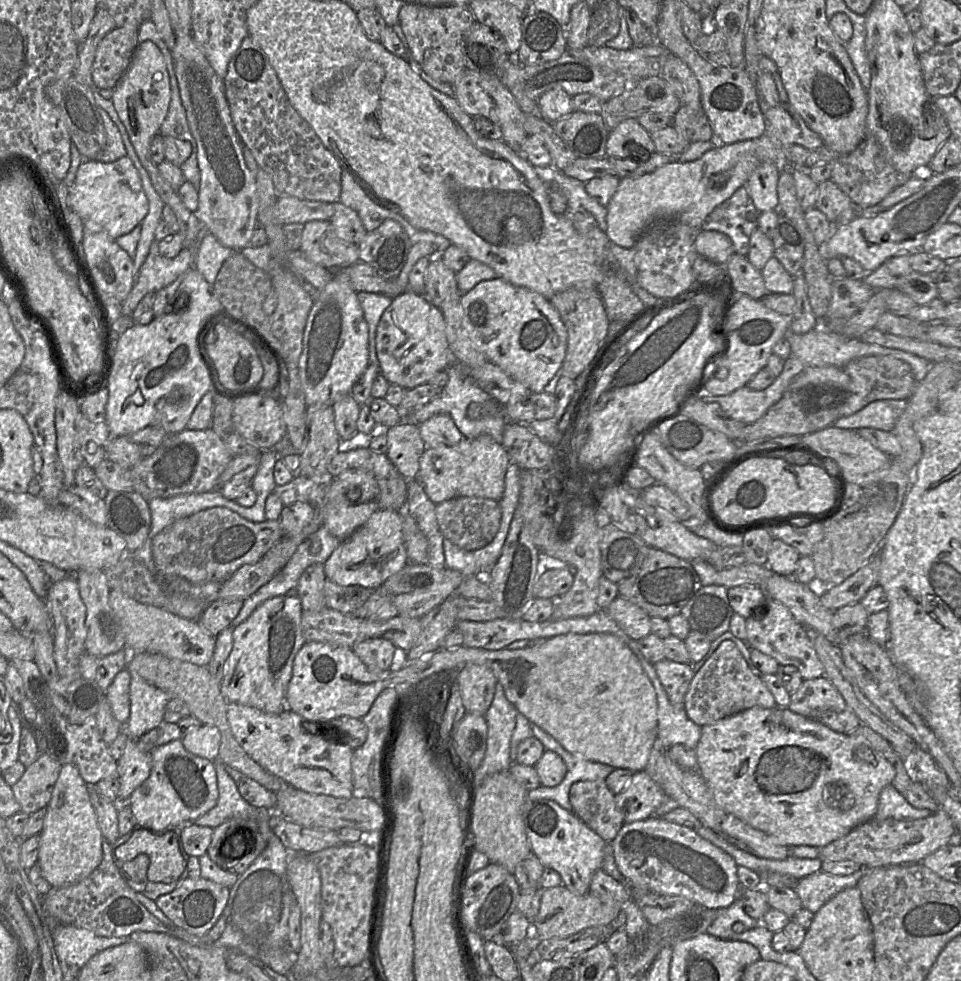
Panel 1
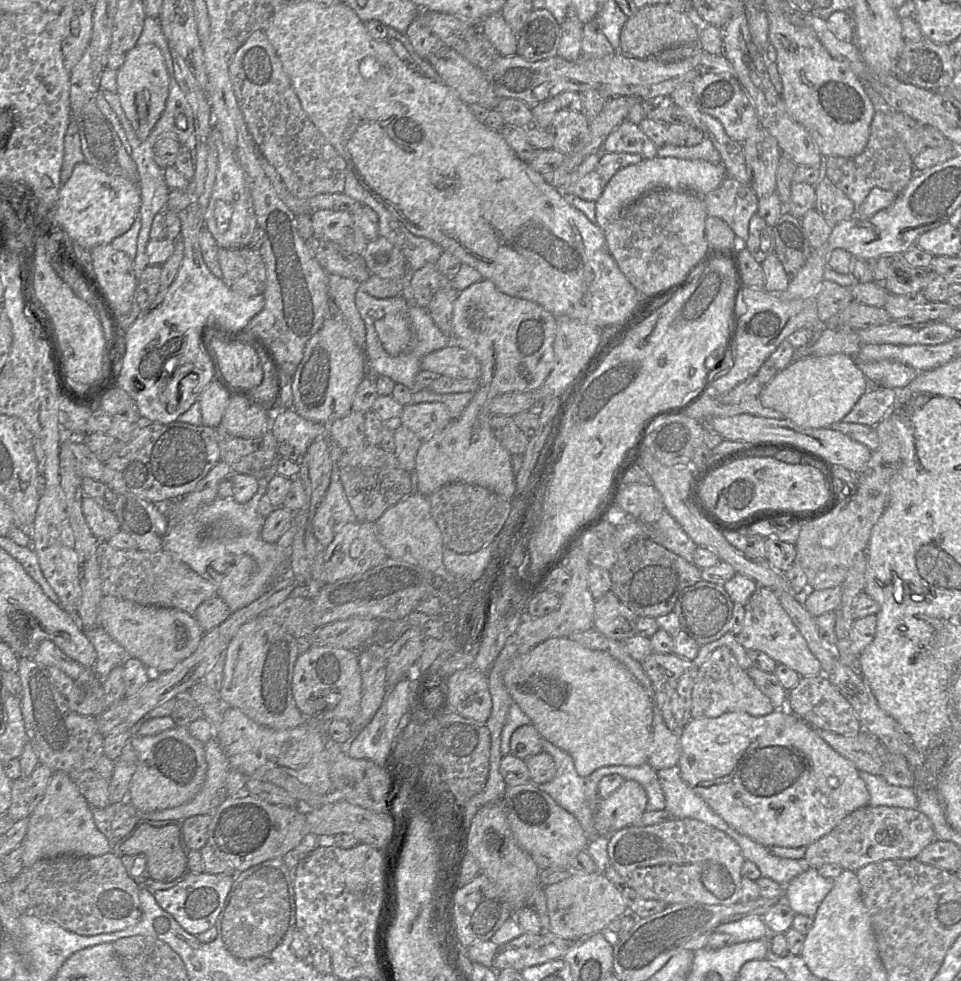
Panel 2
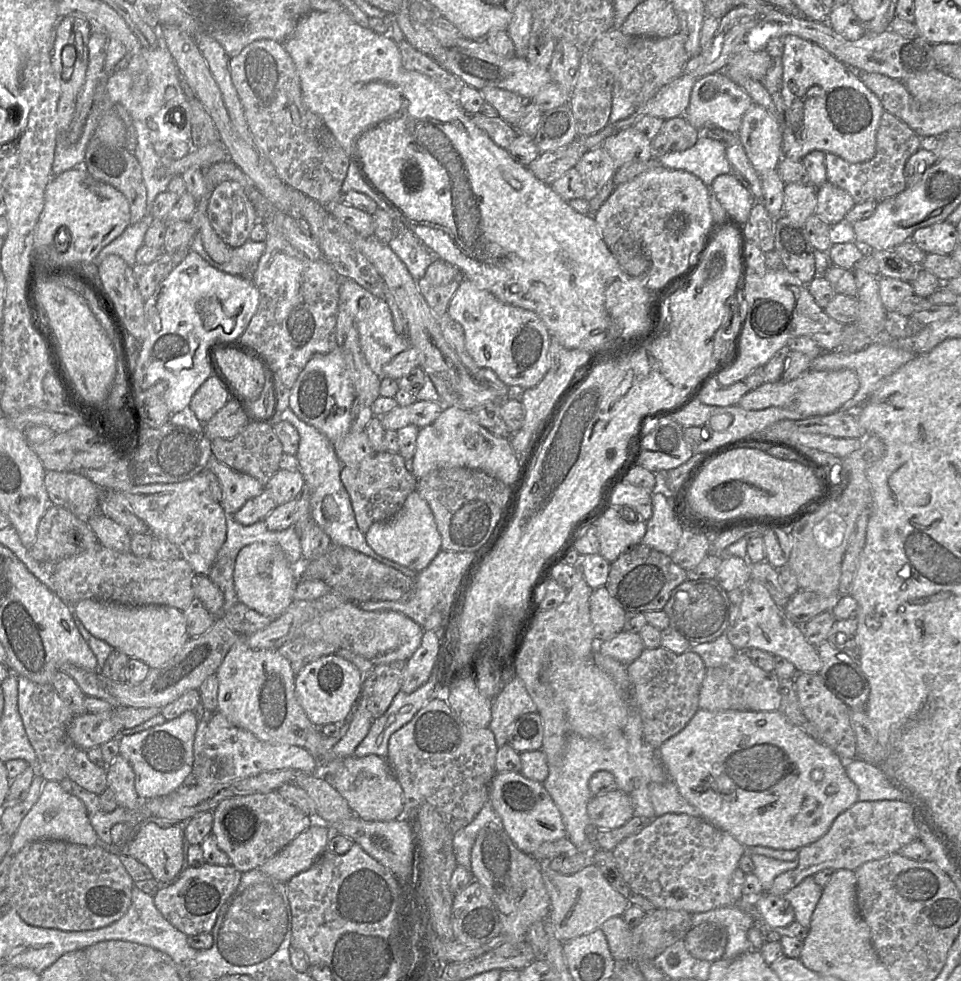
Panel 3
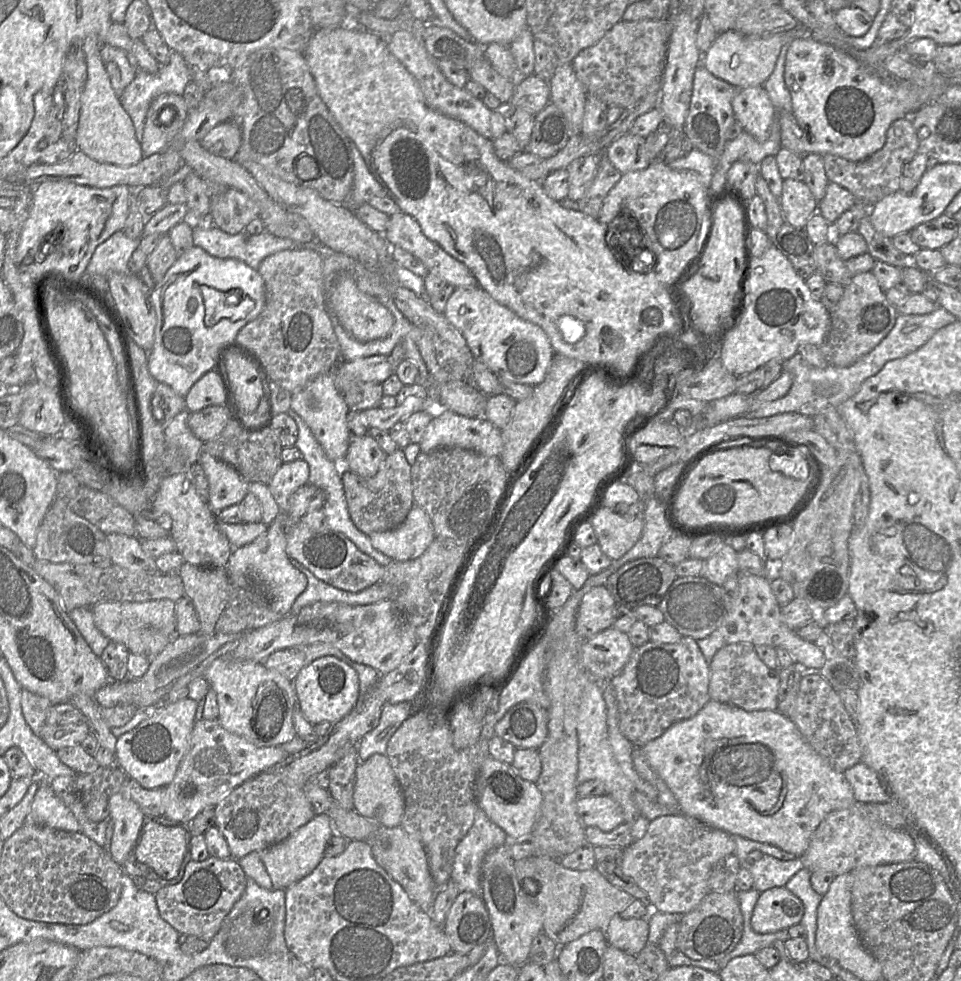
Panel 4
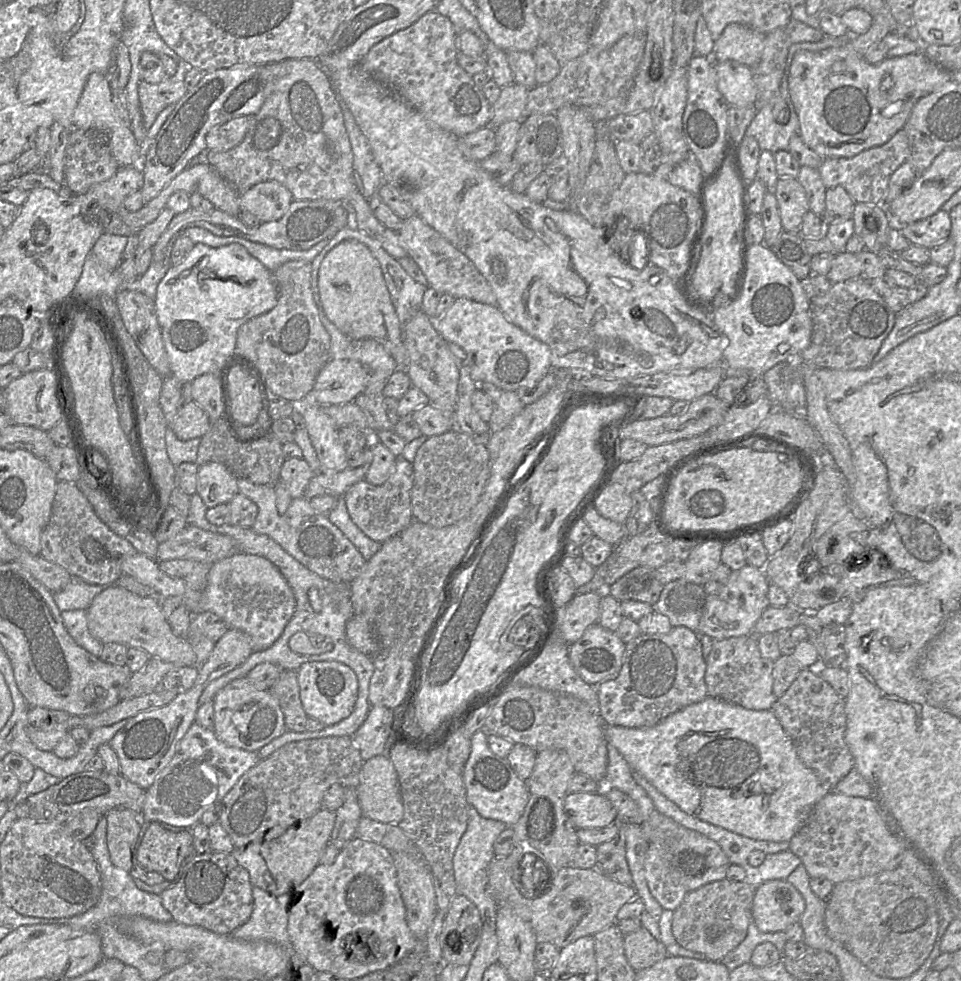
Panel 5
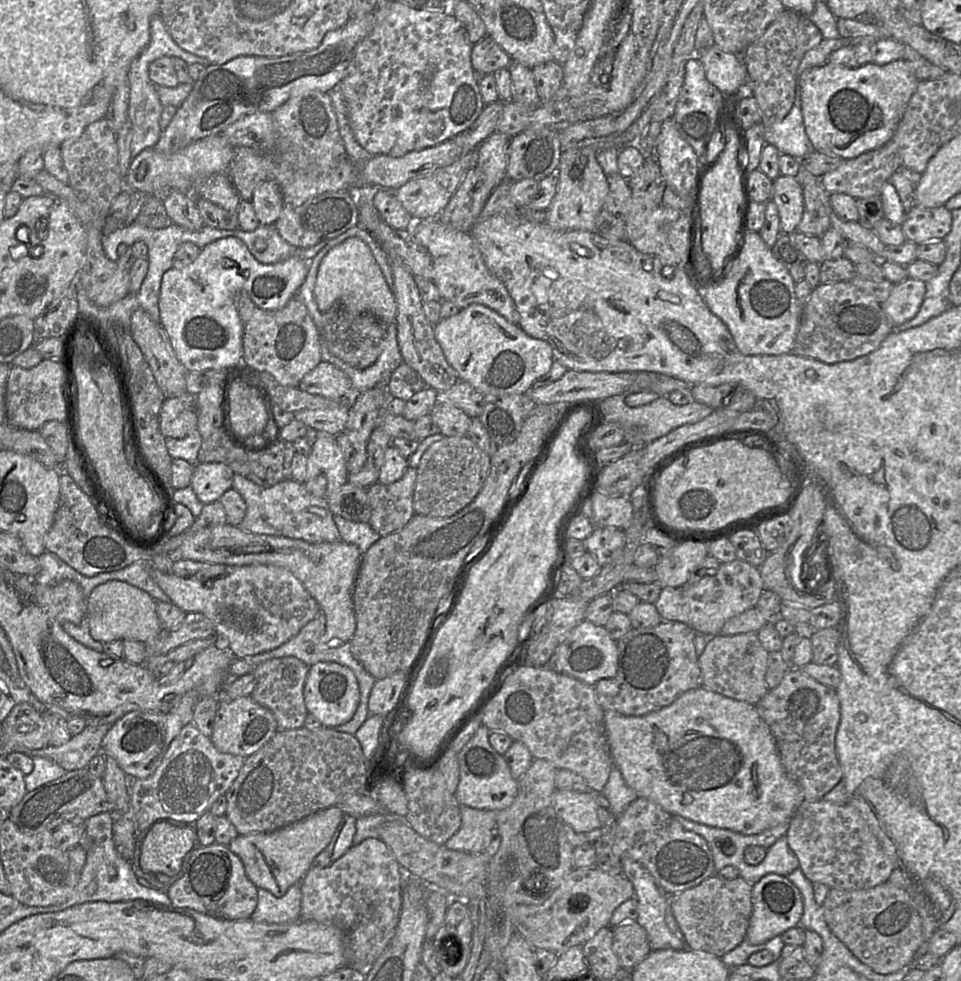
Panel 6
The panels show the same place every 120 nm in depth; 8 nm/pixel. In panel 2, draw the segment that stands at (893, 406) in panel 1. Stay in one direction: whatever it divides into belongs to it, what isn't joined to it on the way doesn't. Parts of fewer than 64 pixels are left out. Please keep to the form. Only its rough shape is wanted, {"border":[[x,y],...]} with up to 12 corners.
{"border":[[875,386],[842,421],[875,427],[889,413],[896,390]]}

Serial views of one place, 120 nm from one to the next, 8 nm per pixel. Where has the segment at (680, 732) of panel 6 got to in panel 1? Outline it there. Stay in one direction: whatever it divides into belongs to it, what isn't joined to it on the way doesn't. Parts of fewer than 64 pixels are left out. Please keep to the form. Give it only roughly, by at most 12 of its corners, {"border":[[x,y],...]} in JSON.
{"border":[[788,707],[701,726],[717,805],[786,846],[875,817],[893,766]]}

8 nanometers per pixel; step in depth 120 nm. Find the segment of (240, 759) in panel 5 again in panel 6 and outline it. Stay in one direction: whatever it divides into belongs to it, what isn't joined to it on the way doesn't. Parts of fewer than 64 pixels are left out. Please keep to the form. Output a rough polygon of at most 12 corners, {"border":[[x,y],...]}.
{"border":[[193,721],[130,780],[137,831],[194,825],[244,761]]}

